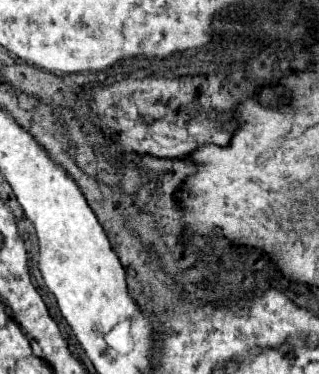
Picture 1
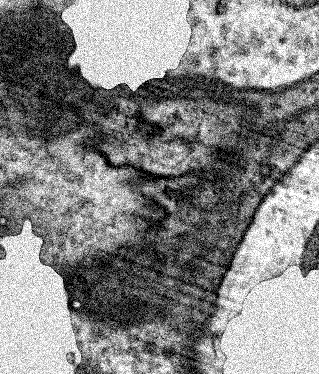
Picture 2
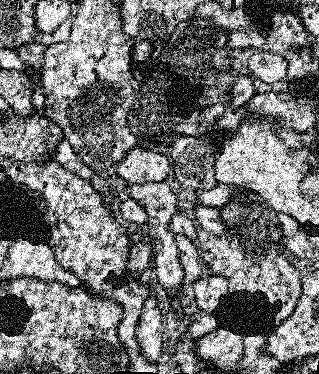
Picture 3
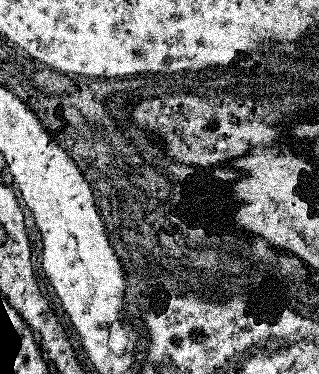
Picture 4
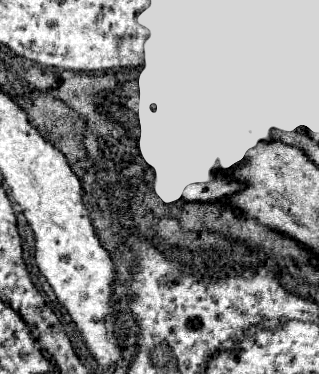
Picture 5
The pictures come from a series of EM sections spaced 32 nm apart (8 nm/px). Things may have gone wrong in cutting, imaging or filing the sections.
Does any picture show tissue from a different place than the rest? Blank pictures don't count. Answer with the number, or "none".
3

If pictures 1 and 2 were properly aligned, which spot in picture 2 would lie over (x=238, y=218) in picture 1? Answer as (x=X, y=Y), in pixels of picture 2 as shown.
(x=101, y=239)

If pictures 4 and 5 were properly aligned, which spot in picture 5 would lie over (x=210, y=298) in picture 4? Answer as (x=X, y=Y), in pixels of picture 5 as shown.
(x=205, y=286)

